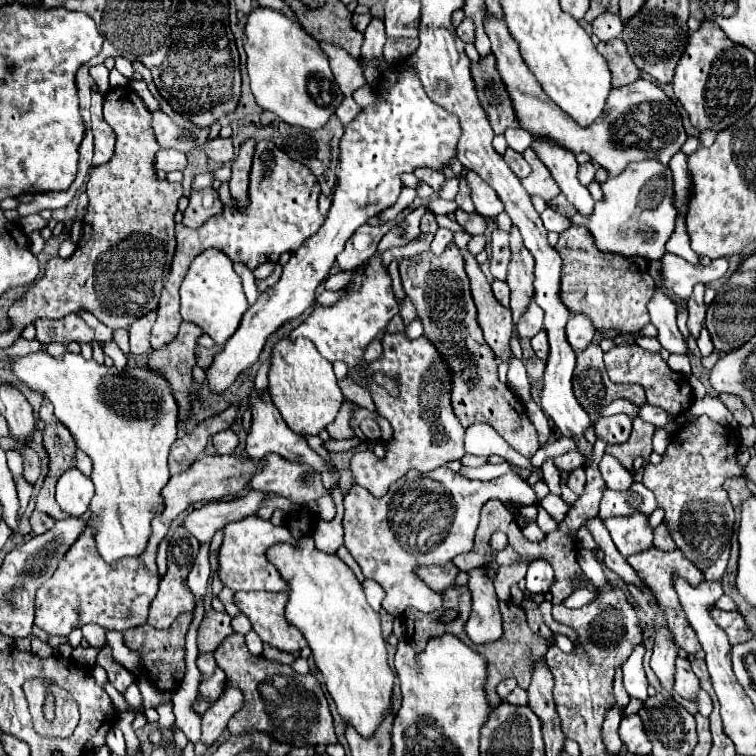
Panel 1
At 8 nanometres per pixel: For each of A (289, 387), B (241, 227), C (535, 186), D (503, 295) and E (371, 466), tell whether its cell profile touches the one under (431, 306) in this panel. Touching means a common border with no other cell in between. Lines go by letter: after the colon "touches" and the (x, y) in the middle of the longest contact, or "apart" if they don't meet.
A: apart
B: apart
C: apart
D: apart
E: touches (450, 379)

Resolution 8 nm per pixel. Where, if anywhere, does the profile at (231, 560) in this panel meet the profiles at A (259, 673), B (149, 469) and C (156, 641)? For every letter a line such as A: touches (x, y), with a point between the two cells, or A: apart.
A: apart
B: apart
C: apart

